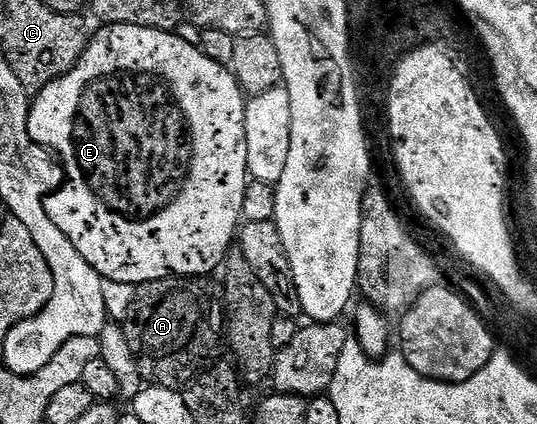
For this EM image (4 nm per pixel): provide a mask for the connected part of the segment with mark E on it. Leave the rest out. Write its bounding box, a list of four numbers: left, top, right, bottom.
[29,25,249,283]

